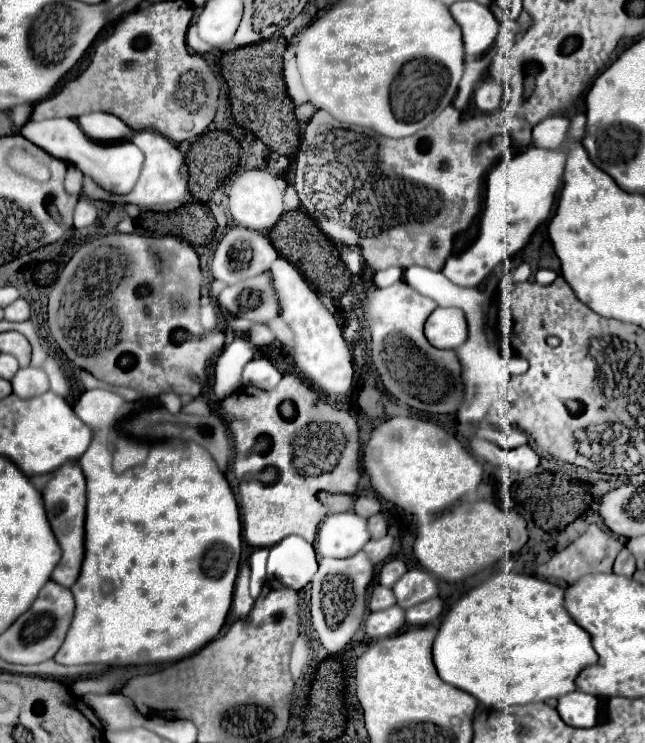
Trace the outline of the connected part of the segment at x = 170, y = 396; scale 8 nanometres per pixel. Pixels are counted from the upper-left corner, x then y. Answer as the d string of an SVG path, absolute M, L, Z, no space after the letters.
M164 393L162 397L158 397L158 405L166 407L170 413L178 413L180 407L182 407L178 395L174 395L174 393Z

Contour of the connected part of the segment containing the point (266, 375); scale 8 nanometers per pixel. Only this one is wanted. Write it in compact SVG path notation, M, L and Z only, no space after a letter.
M264 357L248 361L244 367L244 375L242 375L244 385L254 385L258 389L274 389L278 381L280 381L278 369Z

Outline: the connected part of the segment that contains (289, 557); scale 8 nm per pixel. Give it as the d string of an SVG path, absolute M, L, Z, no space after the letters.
M298 537L298 561L294 561L296 553L288 545L274 545L268 557L268 575L278 579L282 585L300 591L306 583L312 581L318 563L314 555L312 543Z

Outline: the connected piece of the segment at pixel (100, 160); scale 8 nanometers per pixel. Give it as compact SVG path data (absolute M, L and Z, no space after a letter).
M74 119L28 121L22 127L20 133L28 141L38 145L40 149L50 153L52 157L62 159L62 161L68 159L84 175L88 175L96 185L100 185L102 189L106 189L110 193L116 193L116 195L124 195L124 193L132 191L132 187L138 181L142 163L144 163L144 155L134 143L130 143L130 141L122 141L122 143L92 143L92 139L88 139L84 135L84 131L80 131L80 127L78 127L78 123Z

